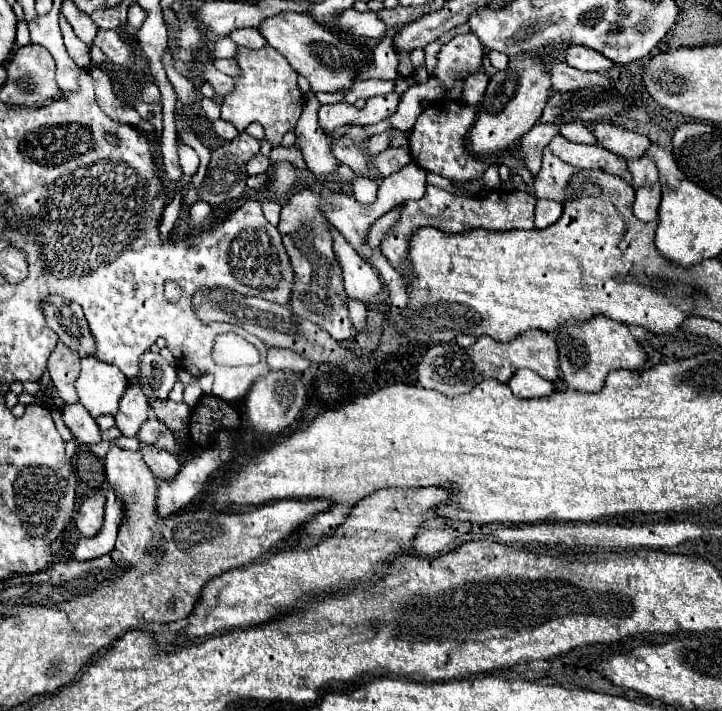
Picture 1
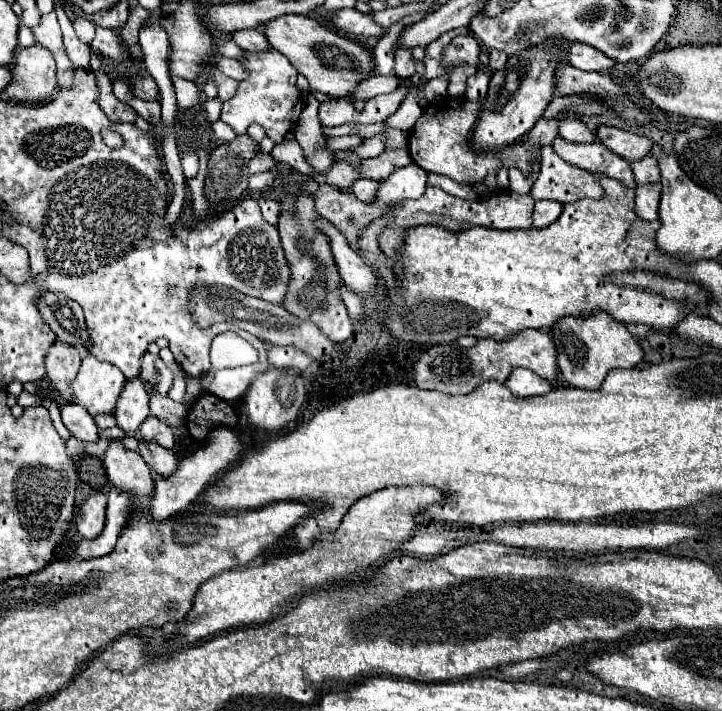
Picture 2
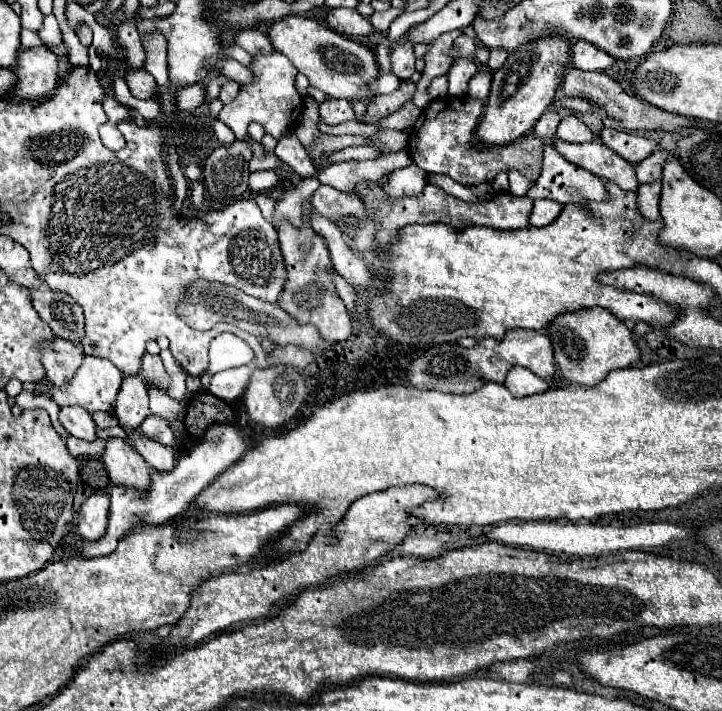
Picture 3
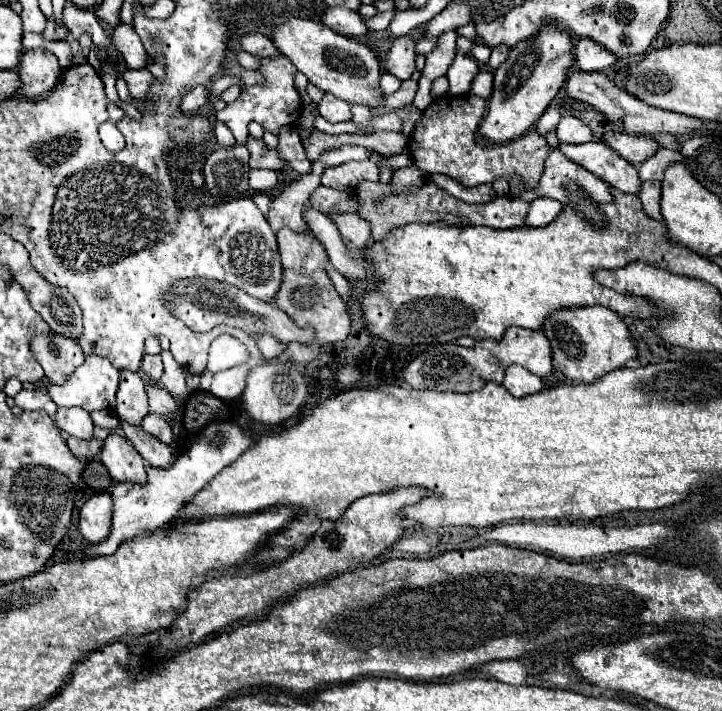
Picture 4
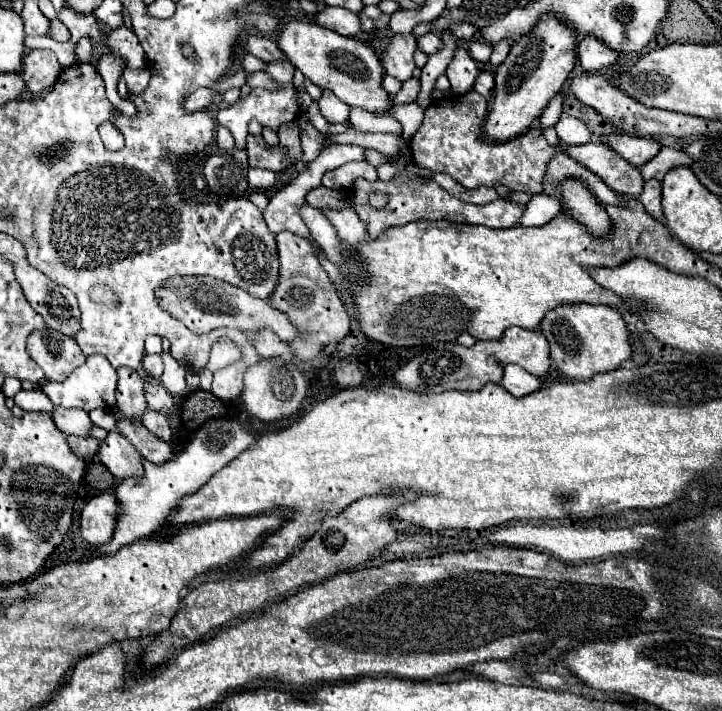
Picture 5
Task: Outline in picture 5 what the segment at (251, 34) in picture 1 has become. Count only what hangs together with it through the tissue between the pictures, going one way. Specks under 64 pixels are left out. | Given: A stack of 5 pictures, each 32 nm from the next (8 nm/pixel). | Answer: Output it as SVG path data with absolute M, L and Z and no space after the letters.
M262 34L250 36L250 38L246 40L246 50L248 50L252 56L256 56L256 58L260 58L260 60L264 60L264 62L280 62L280 60L286 60L284 52L282 52L270 38L266 38L266 36L262 36Z

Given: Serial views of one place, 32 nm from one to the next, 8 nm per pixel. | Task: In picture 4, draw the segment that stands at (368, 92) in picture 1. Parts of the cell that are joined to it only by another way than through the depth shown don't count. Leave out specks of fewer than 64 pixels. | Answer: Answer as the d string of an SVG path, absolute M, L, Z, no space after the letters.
M384 72L382 74L382 78L380 78L380 88L384 90L384 94L392 94L392 92L396 92L398 88L400 88L400 80L396 80L396 76L392 76L392 74L388 74L388 72Z

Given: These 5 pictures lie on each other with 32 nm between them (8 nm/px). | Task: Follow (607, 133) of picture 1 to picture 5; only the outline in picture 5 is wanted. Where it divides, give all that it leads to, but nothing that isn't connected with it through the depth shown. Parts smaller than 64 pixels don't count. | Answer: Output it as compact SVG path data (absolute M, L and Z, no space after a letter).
M626 132L610 134L608 138L610 148L614 148L624 160L628 160L632 166L640 168L648 160L652 160L660 152L660 142L654 138L642 138L642 136L630 136Z

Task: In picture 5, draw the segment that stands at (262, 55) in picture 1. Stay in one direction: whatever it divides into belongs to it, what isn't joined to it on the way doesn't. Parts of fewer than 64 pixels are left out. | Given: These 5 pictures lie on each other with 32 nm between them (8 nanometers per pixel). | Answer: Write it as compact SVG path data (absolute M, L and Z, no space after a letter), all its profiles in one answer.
M284 60L284 62L272 62L272 64L268 64L266 74L270 74L270 76L280 84L280 90L272 90L272 92L270 92L270 90L254 88L248 98L238 100L238 102L232 104L230 108L218 110L218 114L216 114L218 124L224 126L224 128L228 128L228 130L232 132L232 136L234 136L234 140L236 140L236 148L240 148L240 150L246 148L247 126L252 118L256 118L256 120L262 122L264 126L270 126L272 130L278 130L280 124L292 122L292 120L296 120L296 118L300 116L298 100L296 100L296 88L294 88L294 84L292 84L294 66L292 66L288 60Z

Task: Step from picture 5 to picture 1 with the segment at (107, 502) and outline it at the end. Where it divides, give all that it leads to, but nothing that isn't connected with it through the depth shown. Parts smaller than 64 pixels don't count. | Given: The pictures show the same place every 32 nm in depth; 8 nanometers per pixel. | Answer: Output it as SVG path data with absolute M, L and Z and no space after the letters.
M94 494L80 506L76 516L76 528L82 536L92 538L100 532L104 522L104 502L104 494Z

